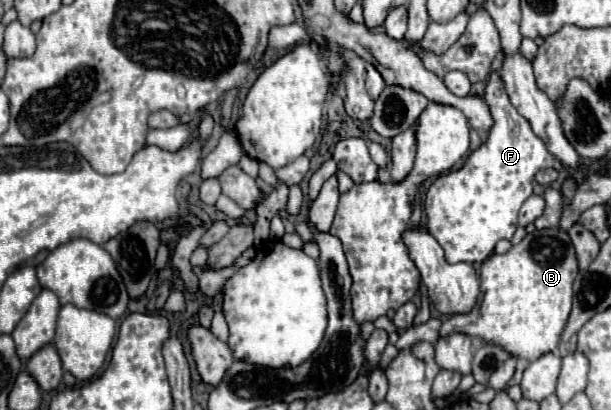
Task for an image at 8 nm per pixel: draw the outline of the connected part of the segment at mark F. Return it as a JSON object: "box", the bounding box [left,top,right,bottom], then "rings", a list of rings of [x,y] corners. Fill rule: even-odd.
{"box":[425,71,561,263],"rings":[[[491,71],[483,99],[493,117],[493,127],[485,141],[467,157],[461,169],[439,175],[427,189],[425,213],[427,231],[445,251],[447,263],[481,263],[499,239],[511,239],[517,229],[517,213],[533,193],[535,173],[541,169],[561,169],[561,161],[547,151],[529,121],[511,105],[499,71]]]}

